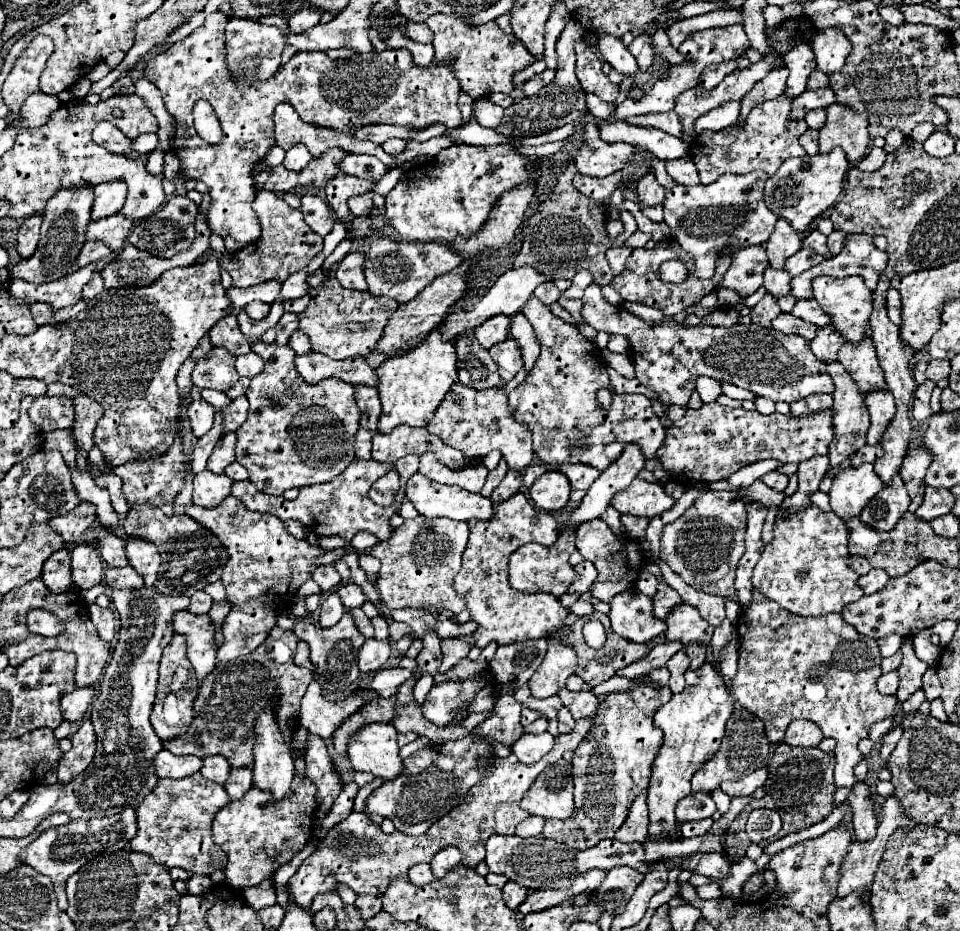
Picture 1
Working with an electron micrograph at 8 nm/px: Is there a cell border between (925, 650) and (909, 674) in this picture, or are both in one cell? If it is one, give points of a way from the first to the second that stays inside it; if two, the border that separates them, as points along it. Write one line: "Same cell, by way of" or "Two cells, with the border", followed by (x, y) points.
Two cells, with the border (911, 637), (911, 641), (913, 642), (913, 649), (916, 653), (916, 656), (920, 658), (920, 660), (923, 660), (929, 667)

